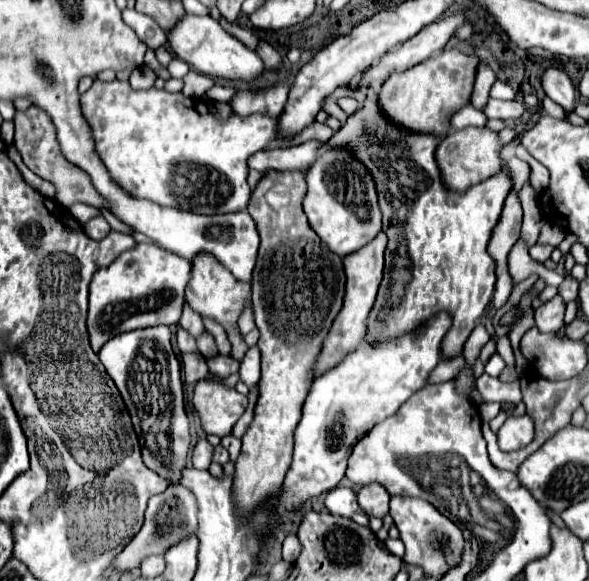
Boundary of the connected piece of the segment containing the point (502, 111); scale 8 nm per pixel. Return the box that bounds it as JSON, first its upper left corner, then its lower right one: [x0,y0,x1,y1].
[484,99,524,119]

